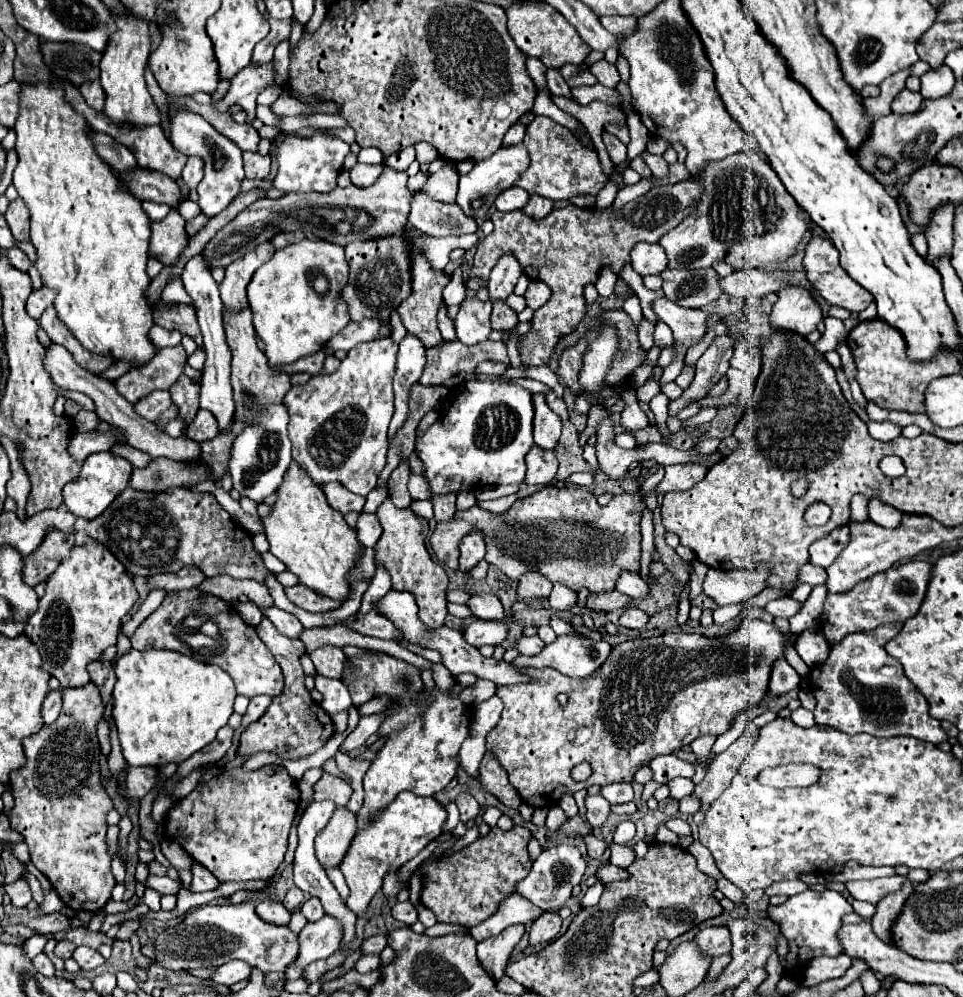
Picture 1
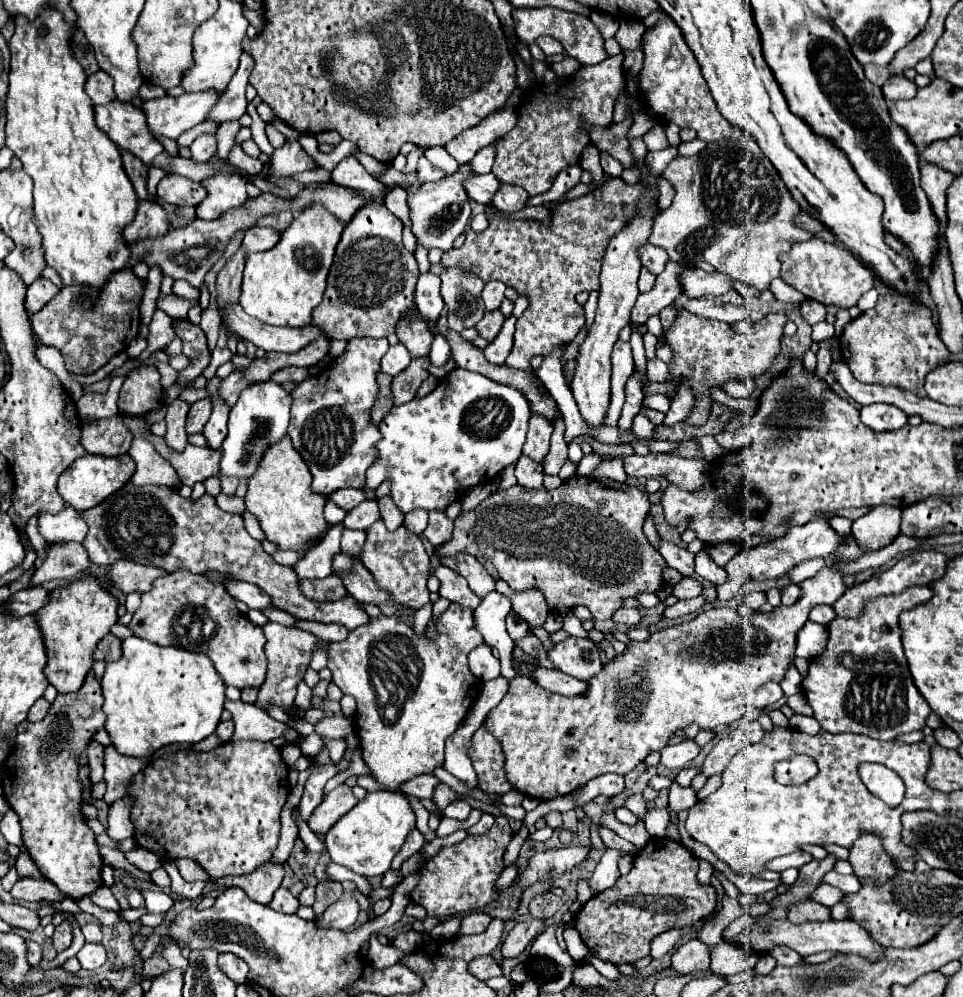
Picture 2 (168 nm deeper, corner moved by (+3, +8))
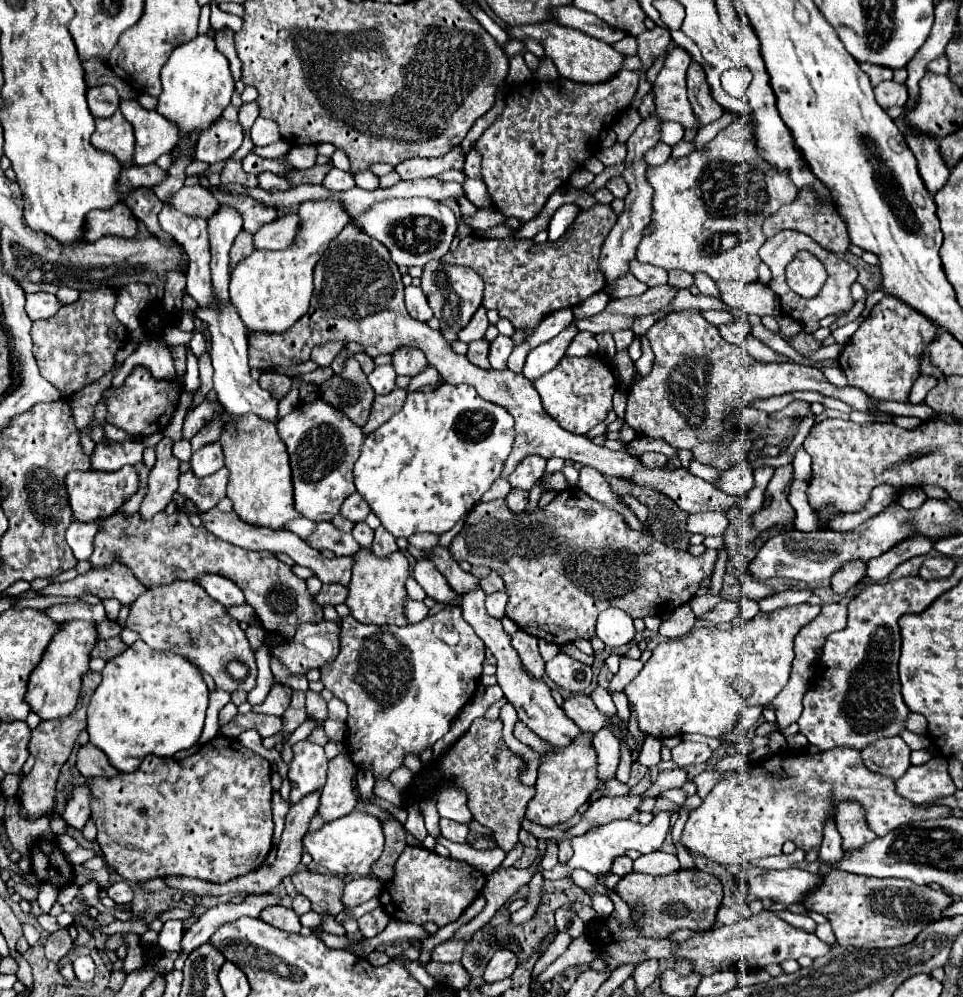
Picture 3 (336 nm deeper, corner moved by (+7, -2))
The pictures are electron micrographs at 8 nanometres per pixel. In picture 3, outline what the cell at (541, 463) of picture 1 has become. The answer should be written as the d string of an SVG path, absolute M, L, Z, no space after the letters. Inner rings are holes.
M511 490L509 496L505 498L507 500L507 508L511 512L515 512L515 514L521 514L525 510L525 506L527 506L527 496L529 496L529 492L525 492L525 490L515 490L515 492Z

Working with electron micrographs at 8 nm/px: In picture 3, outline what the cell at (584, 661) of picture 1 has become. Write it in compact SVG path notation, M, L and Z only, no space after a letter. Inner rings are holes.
M559 652L545 664L545 674L563 690L571 694L583 694L591 684L591 668Z

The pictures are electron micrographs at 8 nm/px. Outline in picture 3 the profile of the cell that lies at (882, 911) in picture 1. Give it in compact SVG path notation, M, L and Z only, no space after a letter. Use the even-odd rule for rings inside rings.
M843 800L837 808L837 828L843 836L843 850L857 850L863 844L875 840L875 832L869 830L865 812L855 800Z

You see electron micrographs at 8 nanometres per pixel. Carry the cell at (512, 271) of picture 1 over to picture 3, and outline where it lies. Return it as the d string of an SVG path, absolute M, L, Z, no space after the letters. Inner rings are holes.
M481 306L481 308L473 314L471 322L469 322L463 330L459 330L459 332L457 332L457 338L459 338L461 342L471 344L471 342L475 342L475 340L483 338L485 330L487 330L487 326L489 326L489 320L487 320L487 314L485 314L485 312L487 312L487 310Z

